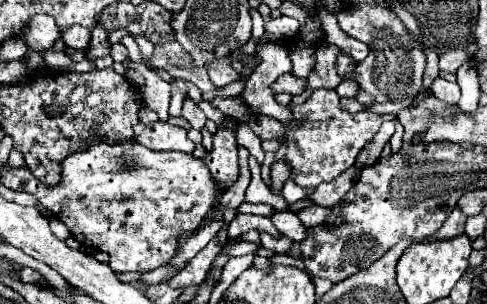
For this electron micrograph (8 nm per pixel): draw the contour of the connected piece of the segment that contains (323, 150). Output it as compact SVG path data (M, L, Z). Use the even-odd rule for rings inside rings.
M314 90L304 104L290 104L288 108L294 118L282 122L286 126L284 162L292 168L290 178L304 188L316 188L320 182L330 182L344 170L348 170L356 162L356 156L364 148L364 144L372 140L382 124L380 116L368 110L358 114L344 112L340 108L340 98L334 90ZM300 120L306 122L296 126L296 122Z

